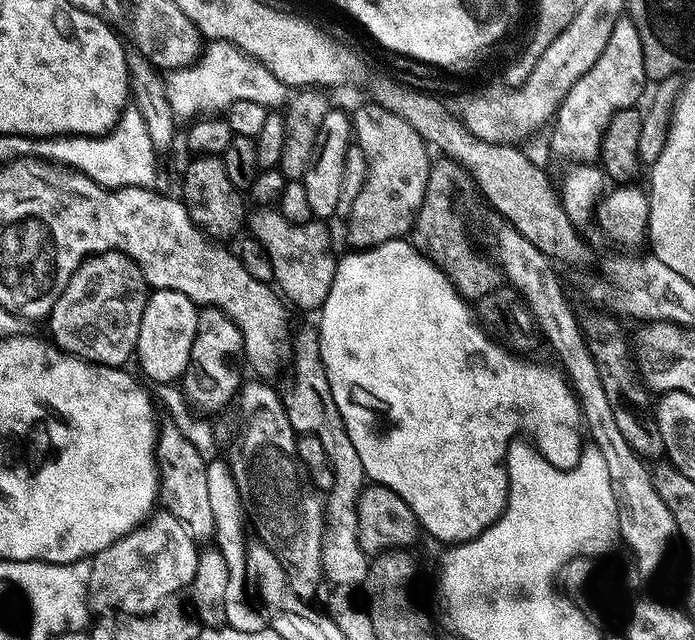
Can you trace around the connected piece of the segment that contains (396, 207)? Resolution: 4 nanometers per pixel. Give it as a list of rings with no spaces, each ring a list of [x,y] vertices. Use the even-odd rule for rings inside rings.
[[[367,102],[356,113],[351,113],[350,128],[355,143],[356,140],[360,143],[364,164],[368,167],[364,185],[354,192],[352,206],[346,213],[351,247],[363,250],[407,237],[426,194],[429,145],[409,122],[373,102]]]

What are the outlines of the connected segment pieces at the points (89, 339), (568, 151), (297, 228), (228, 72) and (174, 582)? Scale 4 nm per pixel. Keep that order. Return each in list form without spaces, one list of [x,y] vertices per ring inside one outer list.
[[[95,252],[74,270],[66,290],[54,302],[52,312],[46,317],[46,325],[52,331],[51,343],[61,353],[76,357],[77,361],[104,364],[110,370],[119,369],[133,359],[138,342],[138,326],[142,326],[142,310],[146,310],[150,289],[142,278],[142,270],[125,252]]]
[[[630,18],[616,21],[610,38],[606,41],[606,50],[598,57],[598,62],[570,86],[566,98],[560,104],[554,117],[554,124],[560,128],[572,128],[572,132],[556,132],[552,136],[552,148],[560,156],[577,165],[587,165],[600,155],[600,143],[606,126],[618,110],[639,105],[644,84],[649,83],[642,58],[642,42],[638,38],[636,23]]]
[[[263,209],[250,230],[263,244],[270,258],[273,283],[281,297],[302,310],[319,311],[328,297],[336,273],[336,256],[332,254],[329,225],[325,221],[311,220],[302,224],[289,222],[278,210]]]
[[[213,40],[205,43],[200,55],[196,57],[196,63],[189,64],[186,68],[169,71],[164,85],[166,86],[166,98],[172,107],[172,115],[177,118],[183,118],[183,116],[196,118],[201,114],[216,114],[219,113],[216,112],[219,108],[220,111],[226,110],[234,102],[258,102],[258,106],[276,110],[287,101],[290,95],[288,85],[276,78],[262,62],[255,60],[253,56],[225,40]]]
[[[156,510],[149,515],[139,527],[132,532],[125,532],[121,540],[115,540],[110,546],[100,549],[97,556],[91,557],[92,573],[88,583],[90,604],[97,610],[119,610],[126,615],[145,616],[155,611],[160,603],[168,596],[182,593],[192,583],[194,574],[198,570],[197,541],[170,513]]]

